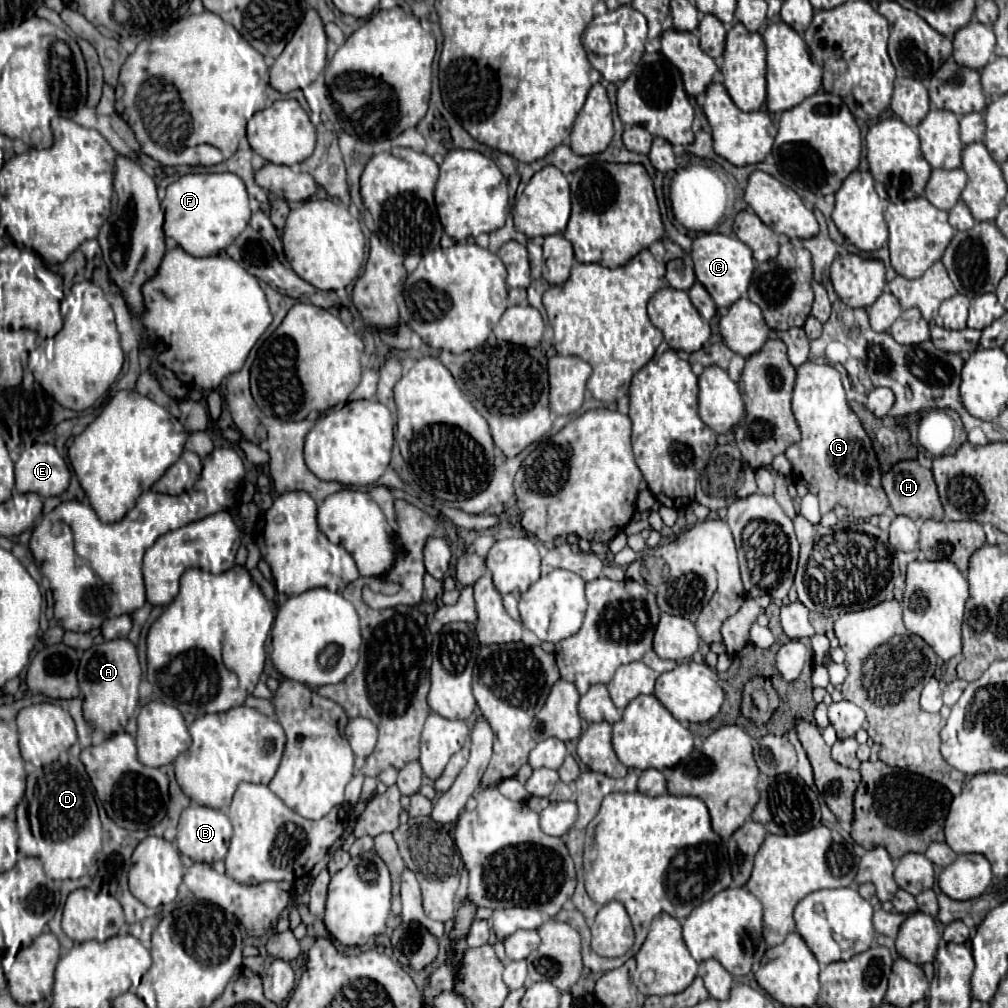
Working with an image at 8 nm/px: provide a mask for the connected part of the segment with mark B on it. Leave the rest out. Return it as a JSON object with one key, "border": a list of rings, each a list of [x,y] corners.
{"border":[[[193,803],[181,813],[177,829],[177,845],[183,855],[203,863],[225,859],[233,829],[229,817],[219,809]]]}

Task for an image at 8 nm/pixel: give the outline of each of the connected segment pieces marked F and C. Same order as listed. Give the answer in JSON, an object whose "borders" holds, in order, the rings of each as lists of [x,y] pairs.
{"borders":[[[[233,173],[183,175],[167,187],[161,206],[165,211],[165,235],[173,237],[193,257],[215,255],[231,245],[251,217],[245,185]]],[[[703,233],[703,235],[699,235],[693,241],[691,257],[693,257],[695,277],[709,291],[717,309],[731,307],[737,299],[741,299],[747,293],[751,273],[753,273],[753,255],[749,251],[749,247],[743,241],[739,241],[735,233],[730,235]]]]}

